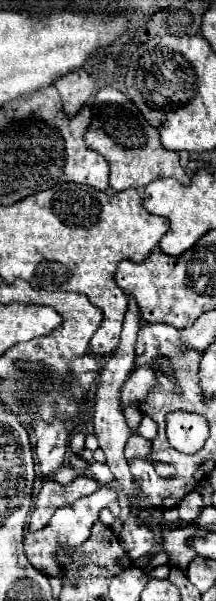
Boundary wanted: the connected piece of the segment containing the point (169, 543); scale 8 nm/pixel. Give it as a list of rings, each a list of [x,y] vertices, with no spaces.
[[[195,525],[191,527],[163,527],[161,529],[161,545],[163,551],[169,555],[169,563],[177,565],[177,569],[181,569],[183,573],[187,573],[187,565],[189,561],[195,559],[197,553],[193,553],[193,549],[187,547],[187,539],[195,533]]]

